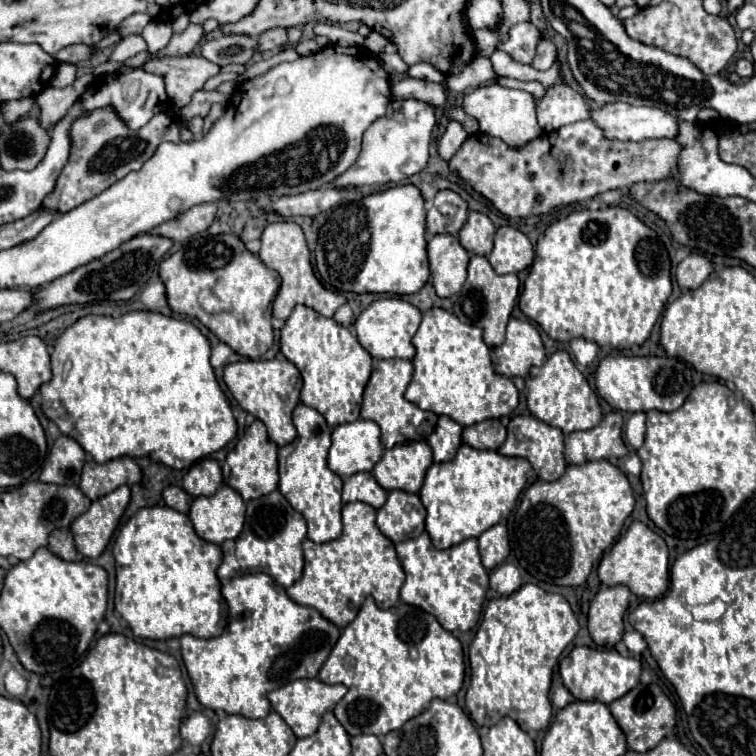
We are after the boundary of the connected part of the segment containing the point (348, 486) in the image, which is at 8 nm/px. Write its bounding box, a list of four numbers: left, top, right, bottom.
[343,472,387,508]

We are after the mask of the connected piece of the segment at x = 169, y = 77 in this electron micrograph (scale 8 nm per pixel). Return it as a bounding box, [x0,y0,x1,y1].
[143,56,221,108]

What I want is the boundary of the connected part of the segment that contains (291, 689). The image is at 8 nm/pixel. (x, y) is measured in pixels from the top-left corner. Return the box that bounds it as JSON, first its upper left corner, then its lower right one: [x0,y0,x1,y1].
[269,678,347,738]

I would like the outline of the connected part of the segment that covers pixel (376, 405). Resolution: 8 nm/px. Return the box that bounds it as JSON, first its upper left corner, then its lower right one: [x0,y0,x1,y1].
[361,360,437,448]

